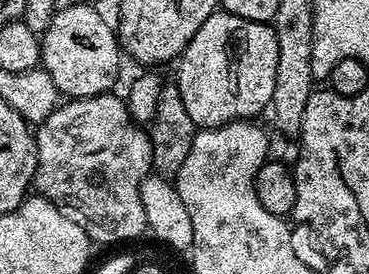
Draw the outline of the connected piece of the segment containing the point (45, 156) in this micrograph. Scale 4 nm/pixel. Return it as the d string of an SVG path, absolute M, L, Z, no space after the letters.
M121 95L80 96L59 103L43 124L37 125L38 165L33 187L37 195L43 196L64 218L72 218L98 244L122 244L134 240L147 231L144 210L140 202L140 186L144 178L151 175L154 155L149 131L135 124L126 109Z

